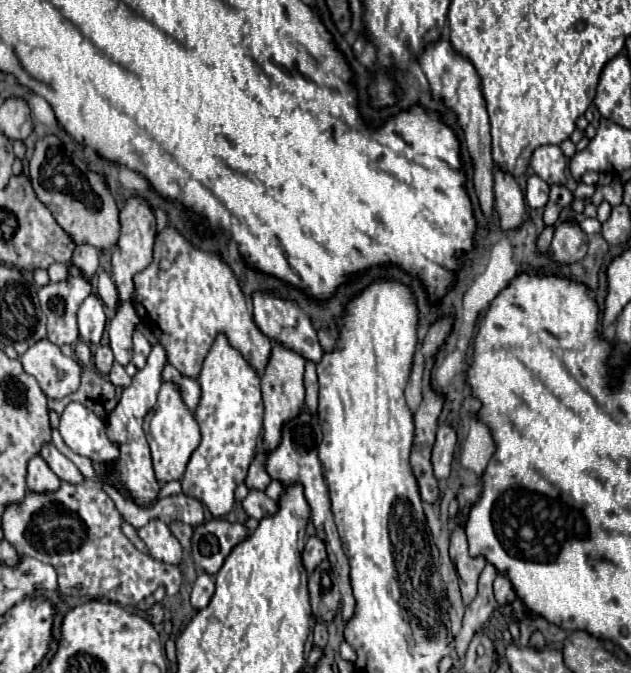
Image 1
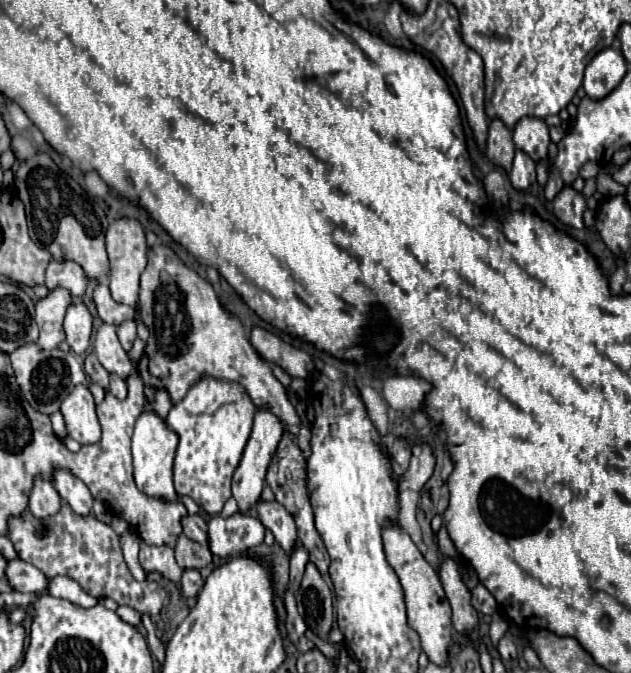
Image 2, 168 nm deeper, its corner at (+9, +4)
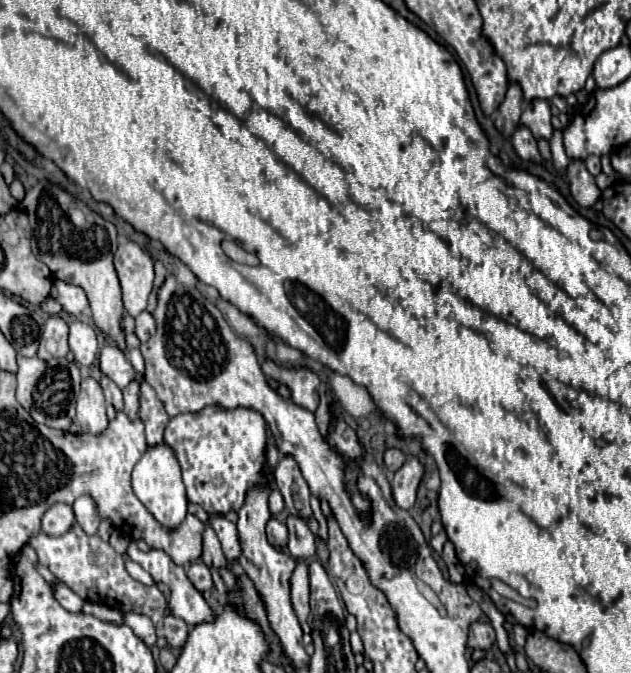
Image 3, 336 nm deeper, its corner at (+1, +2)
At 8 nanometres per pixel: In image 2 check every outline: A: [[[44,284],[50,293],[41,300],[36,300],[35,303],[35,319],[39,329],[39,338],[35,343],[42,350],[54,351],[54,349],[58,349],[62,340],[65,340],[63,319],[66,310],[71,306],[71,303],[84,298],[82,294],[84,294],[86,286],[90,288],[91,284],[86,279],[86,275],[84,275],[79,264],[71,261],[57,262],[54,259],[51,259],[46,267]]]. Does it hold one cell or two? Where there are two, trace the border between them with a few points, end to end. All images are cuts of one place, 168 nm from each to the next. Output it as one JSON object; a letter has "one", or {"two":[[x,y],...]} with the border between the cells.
{"A":{"two":[[50,291],[56,287],[61,287],[74,300]]}}

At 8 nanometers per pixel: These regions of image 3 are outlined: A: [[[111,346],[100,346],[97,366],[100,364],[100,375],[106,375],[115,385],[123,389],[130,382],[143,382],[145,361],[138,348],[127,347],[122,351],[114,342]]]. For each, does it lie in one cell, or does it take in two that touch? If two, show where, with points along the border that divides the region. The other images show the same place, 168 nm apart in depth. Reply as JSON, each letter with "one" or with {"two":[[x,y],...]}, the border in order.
{"A":{"two":[[125,351],[125,357],[141,374]]}}

